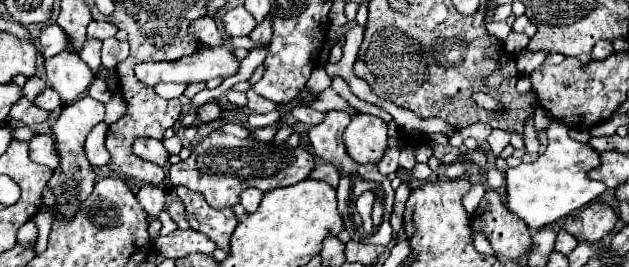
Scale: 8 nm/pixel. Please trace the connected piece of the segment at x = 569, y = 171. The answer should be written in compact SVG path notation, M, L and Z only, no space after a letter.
M552 122L548 128L548 148L532 164L520 164L508 168L508 210L520 216L532 230L540 230L546 224L552 224L570 212L582 208L584 204L596 200L606 186L588 178L592 168L600 166L600 152L588 142L576 142L568 136L568 126L562 122Z

